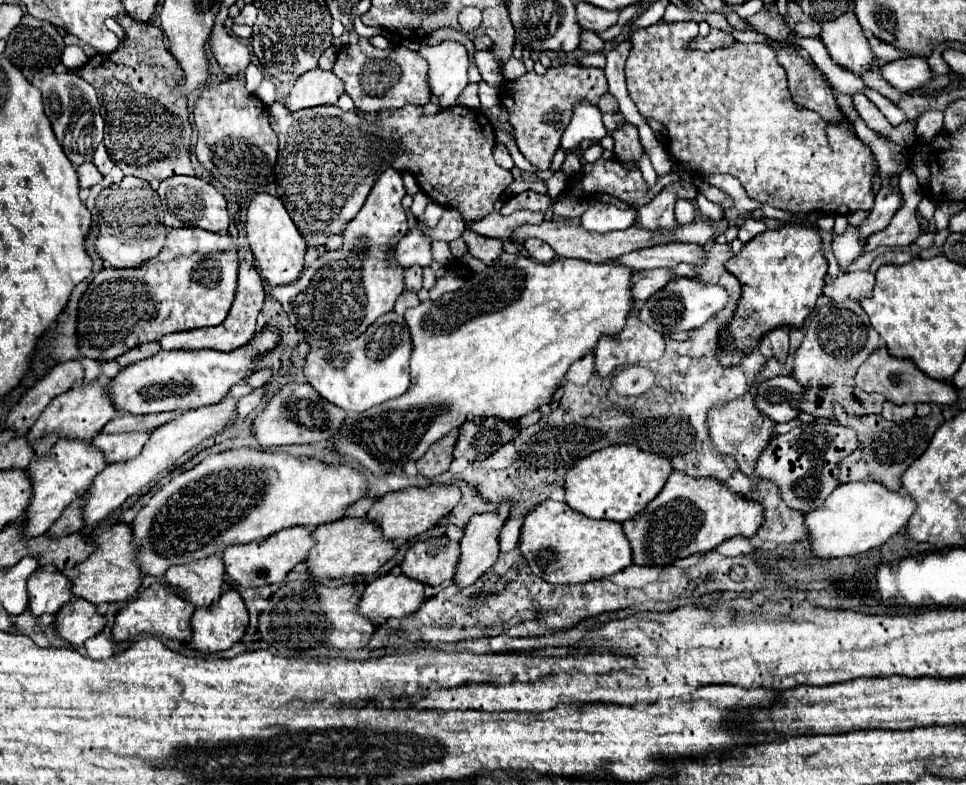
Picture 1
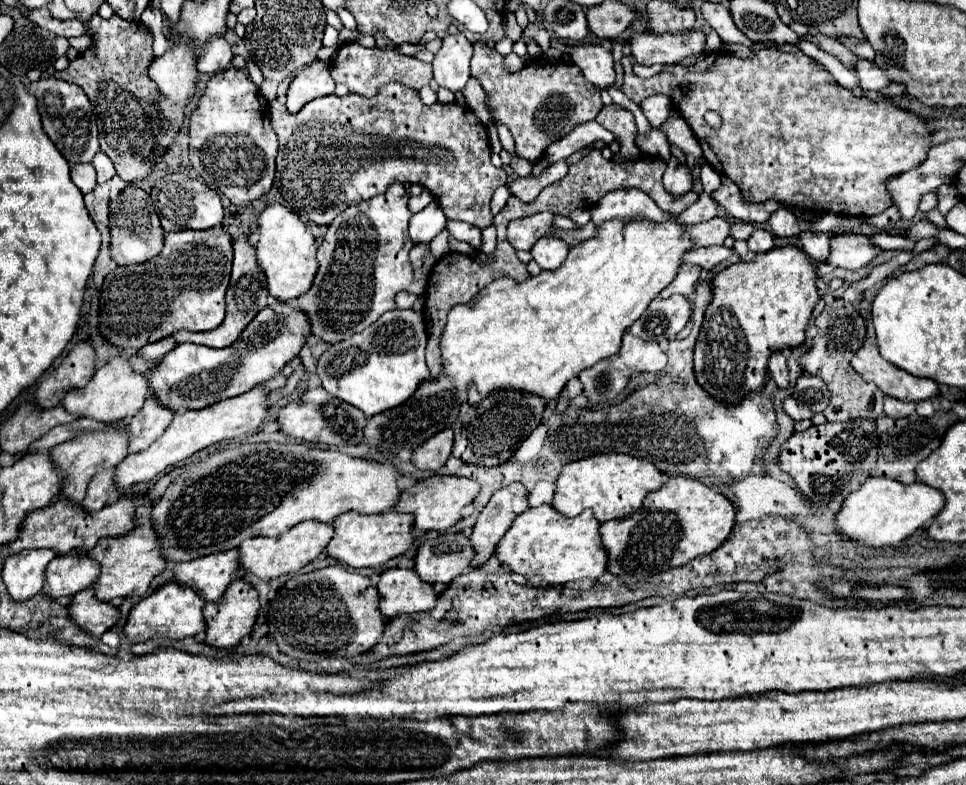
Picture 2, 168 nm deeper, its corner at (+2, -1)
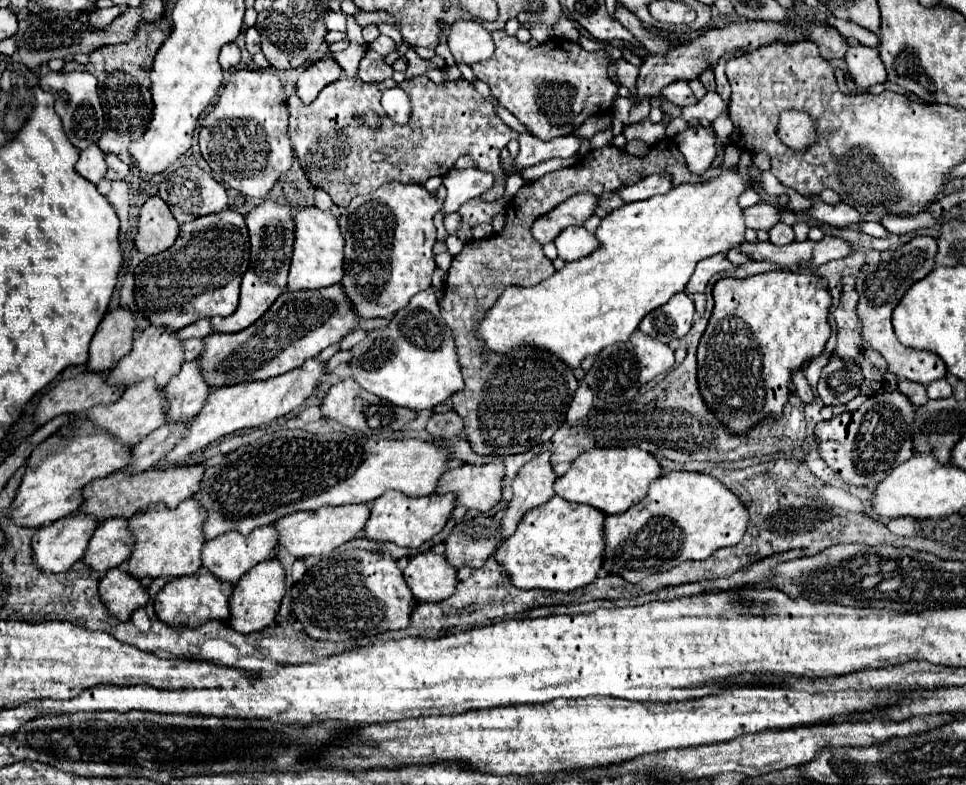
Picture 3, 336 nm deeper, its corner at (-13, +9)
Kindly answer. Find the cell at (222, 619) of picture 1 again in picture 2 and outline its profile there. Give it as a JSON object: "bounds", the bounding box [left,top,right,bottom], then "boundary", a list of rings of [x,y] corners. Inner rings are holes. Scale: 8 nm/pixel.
{"bounds":[204,578,260,648],"boundary":[[[242,578],[234,580],[218,602],[208,602],[204,606],[204,618],[206,618],[204,642],[210,646],[216,646],[216,648],[234,648],[236,644],[240,644],[240,640],[244,636],[248,636],[252,632],[252,626],[258,618],[258,612],[260,612],[258,590]]]}

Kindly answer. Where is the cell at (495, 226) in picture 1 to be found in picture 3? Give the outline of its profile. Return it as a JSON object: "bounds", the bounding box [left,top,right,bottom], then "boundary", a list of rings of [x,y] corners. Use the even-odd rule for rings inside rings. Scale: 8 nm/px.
{"bounds":[531,192,599,244],"boundary":[[[581,192],[581,194],[567,198],[565,202],[561,202],[553,210],[549,210],[547,216],[543,214],[533,222],[533,226],[531,226],[533,238],[537,238],[539,244],[547,244],[547,242],[555,240],[555,236],[563,228],[581,226],[593,214],[597,202],[599,202],[599,198],[589,192]]]}

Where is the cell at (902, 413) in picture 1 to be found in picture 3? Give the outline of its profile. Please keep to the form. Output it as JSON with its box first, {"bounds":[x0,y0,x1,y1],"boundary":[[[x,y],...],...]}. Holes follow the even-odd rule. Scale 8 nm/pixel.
{"bounds":[899,380,929,406],"boundary":[[[899,380],[899,390],[911,400],[913,406],[923,406],[929,402],[925,386],[917,384],[917,382],[907,382],[907,380]]]}

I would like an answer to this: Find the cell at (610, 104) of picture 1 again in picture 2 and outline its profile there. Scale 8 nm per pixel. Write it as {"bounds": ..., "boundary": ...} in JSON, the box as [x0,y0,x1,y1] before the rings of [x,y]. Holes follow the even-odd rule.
{"bounds":[596,104,640,158],"boundary":[[[618,104],[604,106],[600,110],[600,114],[596,116],[596,122],[618,136],[620,156],[624,156],[624,158],[638,158],[640,150],[634,144],[634,140],[638,136],[638,130],[636,130],[636,122],[634,122],[632,112],[624,110]]]}

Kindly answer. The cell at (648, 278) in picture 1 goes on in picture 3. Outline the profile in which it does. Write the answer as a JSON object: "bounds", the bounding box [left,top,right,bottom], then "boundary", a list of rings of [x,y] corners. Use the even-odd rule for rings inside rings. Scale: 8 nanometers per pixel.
{"bounds":[685,254,735,294],"boundary":[[[715,254],[711,258],[705,258],[703,262],[697,264],[693,276],[689,278],[687,286],[685,286],[685,292],[687,294],[697,294],[697,292],[705,292],[705,286],[709,282],[709,278],[721,270],[731,270],[735,268],[727,258],[725,254]]]}

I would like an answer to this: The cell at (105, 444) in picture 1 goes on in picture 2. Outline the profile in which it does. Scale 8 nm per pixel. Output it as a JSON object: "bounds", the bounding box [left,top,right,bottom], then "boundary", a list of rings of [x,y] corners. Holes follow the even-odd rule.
{"bounds":[128,394,174,452],"boundary":[[[154,394],[148,396],[142,410],[130,420],[130,446],[128,452],[146,450],[170,426],[174,412],[158,402]]]}

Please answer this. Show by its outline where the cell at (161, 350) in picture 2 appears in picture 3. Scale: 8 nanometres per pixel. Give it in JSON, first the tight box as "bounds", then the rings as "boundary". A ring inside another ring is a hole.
{"bounds":[175,320,213,340],"boundary":[[[199,320],[199,322],[193,322],[191,326],[185,326],[181,330],[175,332],[175,338],[179,340],[187,340],[187,338],[205,338],[213,332],[209,320]]]}

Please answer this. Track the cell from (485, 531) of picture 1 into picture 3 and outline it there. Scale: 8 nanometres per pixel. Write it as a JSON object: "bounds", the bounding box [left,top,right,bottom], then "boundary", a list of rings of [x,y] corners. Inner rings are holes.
{"bounds":[501,452,557,538],"boundary":[[[541,452],[537,458],[533,458],[519,470],[511,484],[513,494],[507,504],[507,512],[501,520],[503,538],[509,538],[515,532],[519,520],[527,510],[541,506],[555,494],[555,478],[557,476],[553,474],[553,468],[549,464],[549,452]]]}

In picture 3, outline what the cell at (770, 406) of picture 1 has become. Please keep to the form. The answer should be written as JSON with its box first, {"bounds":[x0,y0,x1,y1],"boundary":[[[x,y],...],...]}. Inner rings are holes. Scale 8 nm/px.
{"bounds":[817,356,863,406],"boundary":[[[831,356],[817,384],[817,394],[825,406],[841,406],[859,394],[863,376],[855,362],[843,362]]]}

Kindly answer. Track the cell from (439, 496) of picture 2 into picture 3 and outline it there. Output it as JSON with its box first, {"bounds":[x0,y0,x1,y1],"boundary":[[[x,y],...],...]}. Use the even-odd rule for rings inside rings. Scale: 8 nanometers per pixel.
{"bounds":[435,462,505,512],"boundary":[[[499,462],[483,466],[457,466],[447,470],[437,482],[435,494],[455,494],[455,506],[487,512],[501,500],[501,478],[505,466]]]}

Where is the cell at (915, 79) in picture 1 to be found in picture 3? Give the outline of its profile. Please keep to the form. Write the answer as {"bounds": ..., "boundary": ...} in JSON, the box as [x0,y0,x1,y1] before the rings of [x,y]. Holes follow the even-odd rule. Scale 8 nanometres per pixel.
{"bounds":[845,46,887,88],"boundary":[[[855,46],[847,50],[845,62],[849,66],[849,74],[861,88],[871,88],[879,82],[887,82],[887,70],[879,58],[877,48]]]}

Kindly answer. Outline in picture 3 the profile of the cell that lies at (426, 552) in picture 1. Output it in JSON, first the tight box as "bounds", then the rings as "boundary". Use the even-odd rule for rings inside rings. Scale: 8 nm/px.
{"bounds":[445,516,501,568],"boundary":[[[475,516],[471,522],[457,524],[445,540],[445,556],[453,568],[481,568],[493,556],[501,540],[501,524],[493,518]]]}

